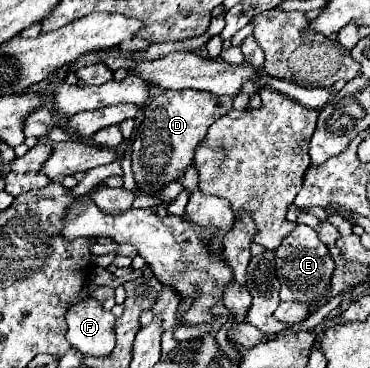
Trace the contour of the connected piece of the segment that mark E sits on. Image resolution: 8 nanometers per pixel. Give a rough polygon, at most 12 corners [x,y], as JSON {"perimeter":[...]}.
{"perimeter":[[298,224],[276,250],[280,298],[330,288],[334,260],[316,230]]}

